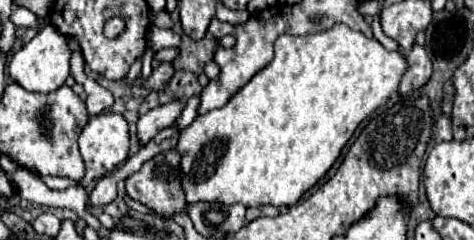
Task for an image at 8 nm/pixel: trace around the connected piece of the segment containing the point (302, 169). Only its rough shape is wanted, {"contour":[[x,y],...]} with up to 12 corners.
{"contour":[[347,25],[281,35],[181,131],[199,201],[295,205],[407,63]]}

